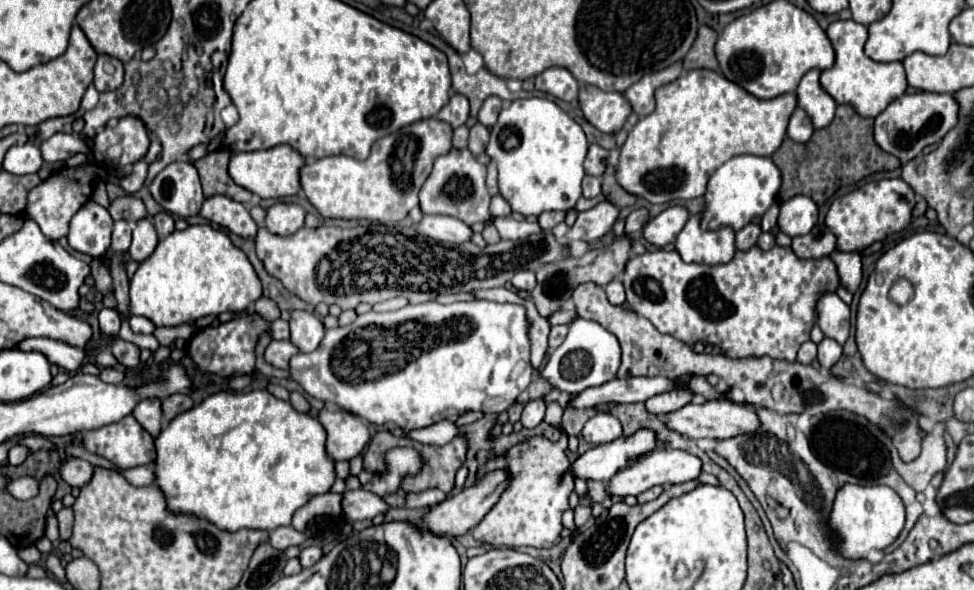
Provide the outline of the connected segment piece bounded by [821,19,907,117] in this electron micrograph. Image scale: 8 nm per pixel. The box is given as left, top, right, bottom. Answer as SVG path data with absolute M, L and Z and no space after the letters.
M835 21L827 27L827 37L835 49L835 63L831 69L821 71L821 87L835 99L837 105L851 105L861 117L877 117L893 99L901 97L907 89L905 69L899 61L877 63L863 53L867 41L867 27L861 23Z

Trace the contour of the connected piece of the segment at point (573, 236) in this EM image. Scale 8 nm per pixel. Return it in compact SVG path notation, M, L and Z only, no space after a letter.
M603 201L593 209L577 215L577 221L567 233L567 239L569 241L583 239L587 243L593 243L611 231L613 223L617 221L617 215L619 215L619 209L613 203Z

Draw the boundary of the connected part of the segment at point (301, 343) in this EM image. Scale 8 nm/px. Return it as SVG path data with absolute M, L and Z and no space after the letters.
M293 311L289 327L291 327L291 343L301 353L311 353L313 349L317 349L321 337L325 335L323 323L313 313L307 311Z

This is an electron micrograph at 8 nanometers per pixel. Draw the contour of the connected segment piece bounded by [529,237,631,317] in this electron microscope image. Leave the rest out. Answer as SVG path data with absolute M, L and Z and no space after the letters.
M621 237L621 239L613 241L611 245L595 247L591 251L587 251L583 257L565 257L561 261L553 261L549 265L543 265L535 273L537 275L537 285L529 293L535 307L537 307L537 311L539 311L539 315L541 317L551 317L555 311L559 311L571 299L571 293L577 285L593 281L593 283L603 287L609 281L613 281L615 277L621 277L621 273L625 271L625 263L629 259L629 253L631 253L631 239Z

